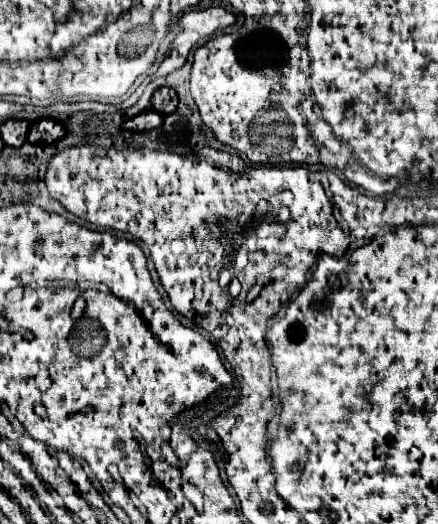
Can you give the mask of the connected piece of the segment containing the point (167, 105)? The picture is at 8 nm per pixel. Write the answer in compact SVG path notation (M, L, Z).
M169 87L157 89L153 93L153 97L151 97L151 105L163 117L175 113L175 109L177 109L177 93L175 93L175 89L169 89Z

